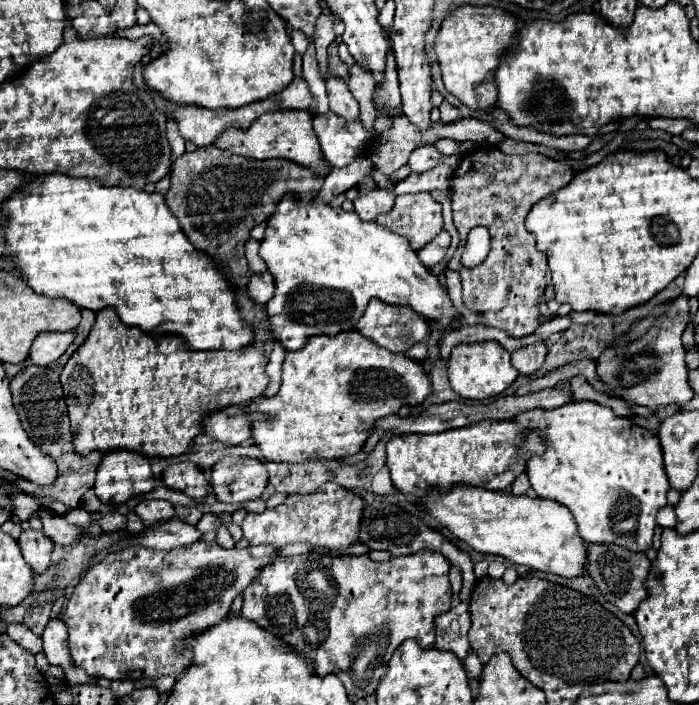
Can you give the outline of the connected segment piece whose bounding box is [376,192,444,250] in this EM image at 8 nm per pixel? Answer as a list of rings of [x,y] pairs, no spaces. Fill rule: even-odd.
[[[428,192],[398,196],[394,208],[378,216],[376,224],[408,238],[412,248],[420,250],[444,228],[442,206]]]

